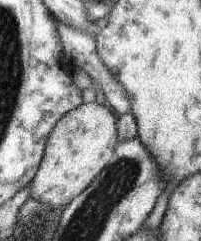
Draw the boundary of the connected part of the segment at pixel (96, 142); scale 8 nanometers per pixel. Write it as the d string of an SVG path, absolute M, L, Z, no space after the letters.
M83 102L59 119L48 137L37 173L31 180L29 199L61 210L87 189L114 155L114 147L120 140L116 119L117 115L112 109L96 102Z

